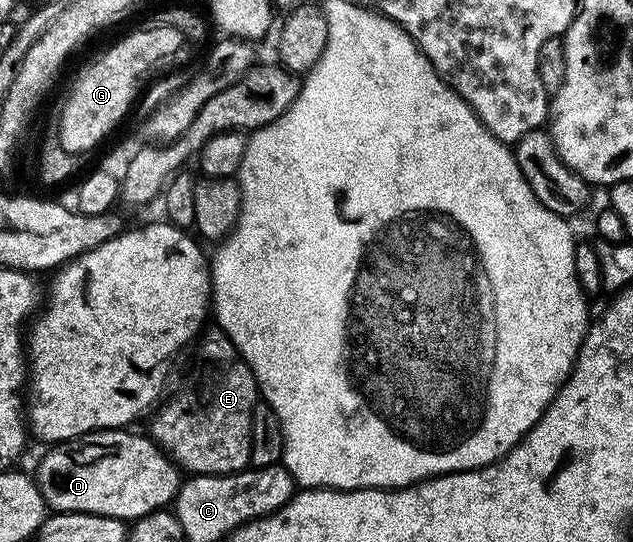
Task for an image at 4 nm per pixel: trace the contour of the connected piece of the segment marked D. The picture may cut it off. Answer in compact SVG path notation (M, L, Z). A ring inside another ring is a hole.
M131 430L90 432L80 440L69 440L50 449L39 464L37 483L47 499L48 509L60 512L84 512L94 516L108 516L114 520L134 522L151 512L170 509L179 497L181 469L159 445L146 435L134 436Z

